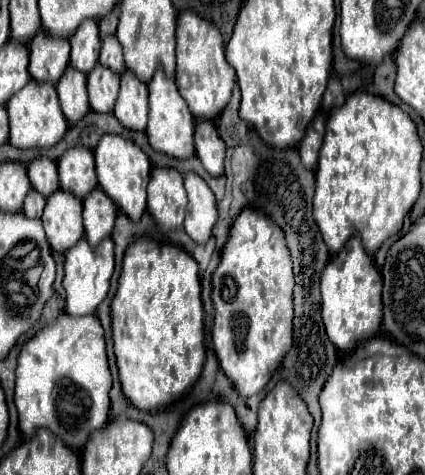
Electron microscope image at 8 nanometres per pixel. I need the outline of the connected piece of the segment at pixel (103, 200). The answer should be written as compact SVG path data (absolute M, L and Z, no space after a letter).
M95 187L89 195L83 197L85 239L91 243L91 247L97 247L103 237L111 235L115 215L117 205L103 193L101 187Z

